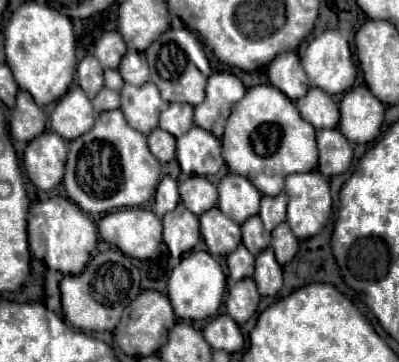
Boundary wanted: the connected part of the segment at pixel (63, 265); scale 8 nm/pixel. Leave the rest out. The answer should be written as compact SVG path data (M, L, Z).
M54 197L48 201L35 201L32 203L27 219L28 245L31 257L44 263L49 269L62 271L66 275L82 273L90 259L90 253L96 249L98 241L98 229L96 223L72 201L64 197Z

